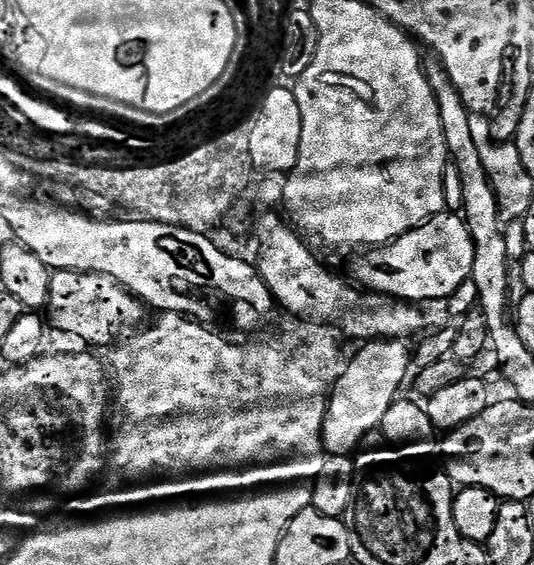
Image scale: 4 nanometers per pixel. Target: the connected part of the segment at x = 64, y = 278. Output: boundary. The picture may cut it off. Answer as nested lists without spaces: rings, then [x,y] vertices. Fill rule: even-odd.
[[[52,271],[46,304],[46,319],[51,330],[53,327],[64,335],[77,335],[92,347],[111,348],[145,322],[144,310],[144,300],[124,288],[114,277],[93,271]]]

